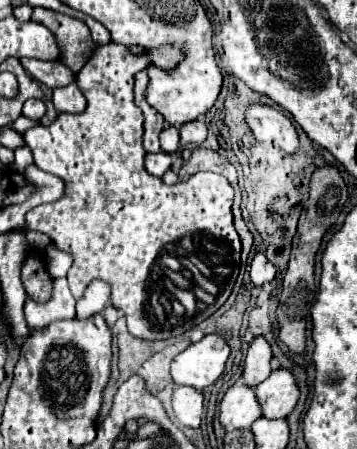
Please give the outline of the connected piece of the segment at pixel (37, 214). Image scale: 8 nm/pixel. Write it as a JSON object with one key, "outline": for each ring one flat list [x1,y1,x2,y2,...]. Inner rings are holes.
{"outline":[[118,43,100,45,76,75,76,85,80,87,80,91,88,101,86,109,80,115,58,113,54,123,38,125,24,133,24,141,32,149,34,163,40,169,46,169,48,173,62,177,66,183,64,197,60,201,54,201,50,205,38,205,28,213,26,221,30,229,46,233,56,243,56,247,70,251,74,255,74,265,70,269,70,291,76,301,84,297,86,287,94,279,108,281,112,287,110,303,124,313,130,335,144,341,180,337,198,323,206,321,230,297,240,267,240,239,232,223,234,191,226,181,226,177,220,177,216,173,196,173,188,181,168,187,160,177,154,177,144,169,144,147,142,147,144,117,134,103,132,91,134,91,134,75,152,61,176,65,176,61,180,61,180,47,164,47,148,51,148,55,144,57,132,57,128,53,128,47,124,45],[188,239,190,239,190,263,194,263,200,269,200,273,206,279,210,279,210,283,214,283,210,287,214,289,212,295,214,299,208,297,208,301,204,303,206,307,200,307,202,305,200,301,194,307,186,307,178,299,176,293,178,289,186,287,186,281,182,279,180,273,172,271,164,261,164,257,166,255,170,257,174,251,178,253,176,257,184,261,184,257,188,255,184,241]]}

